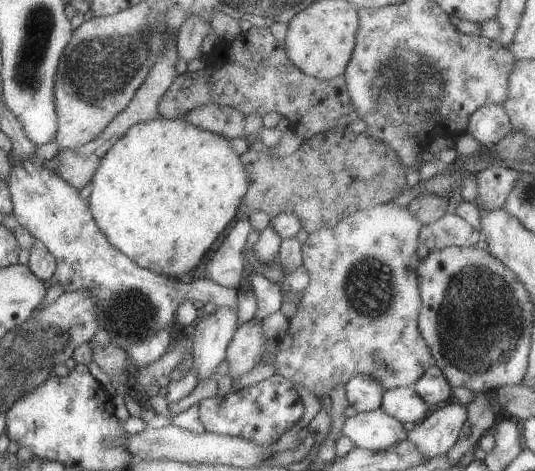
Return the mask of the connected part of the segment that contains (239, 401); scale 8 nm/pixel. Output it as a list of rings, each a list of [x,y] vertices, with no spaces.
[[[278,374],[226,395],[201,400],[199,419],[209,433],[242,437],[263,447],[274,445],[304,416],[304,403],[291,380]]]

